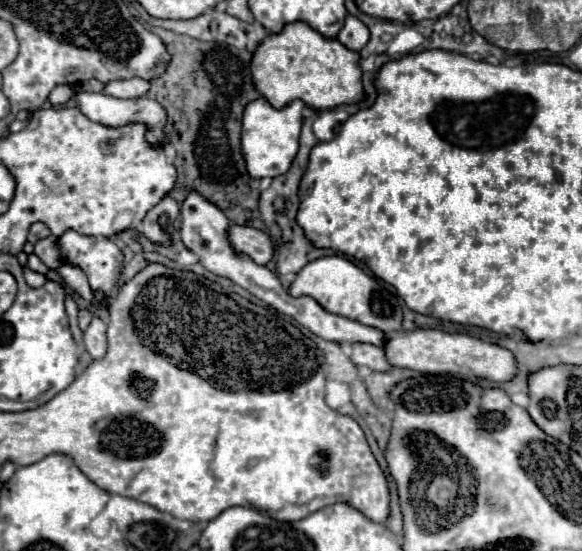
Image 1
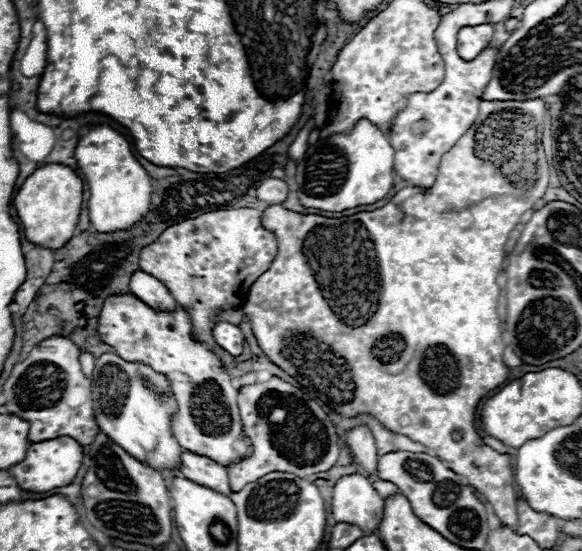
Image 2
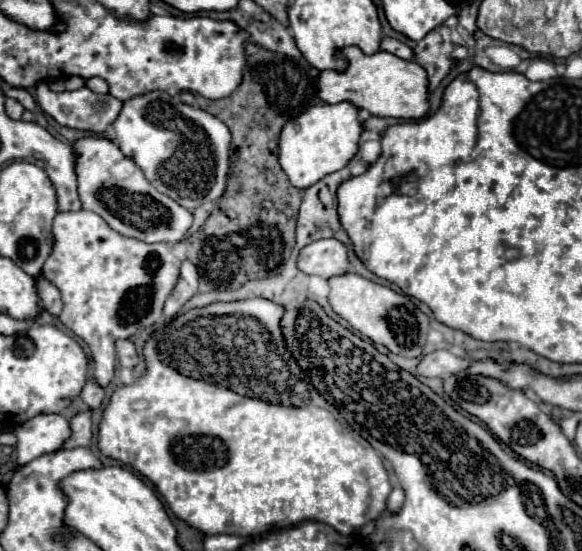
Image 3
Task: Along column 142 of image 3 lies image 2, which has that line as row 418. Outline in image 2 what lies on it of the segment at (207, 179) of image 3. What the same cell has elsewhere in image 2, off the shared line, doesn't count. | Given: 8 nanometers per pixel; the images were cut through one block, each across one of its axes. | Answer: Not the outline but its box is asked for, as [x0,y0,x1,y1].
[92,352,184,470]

